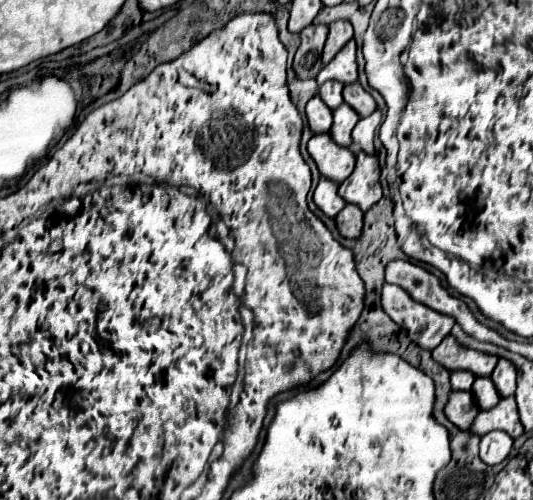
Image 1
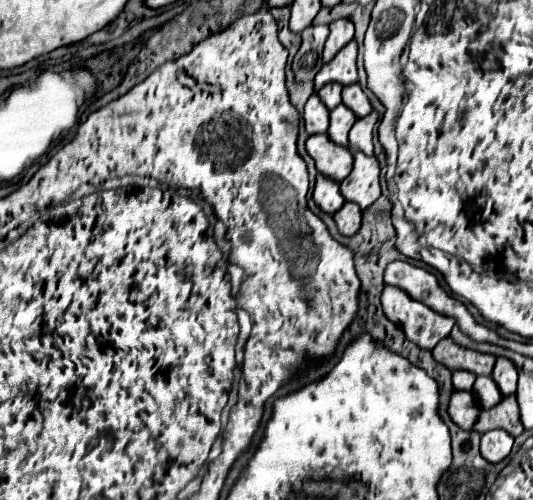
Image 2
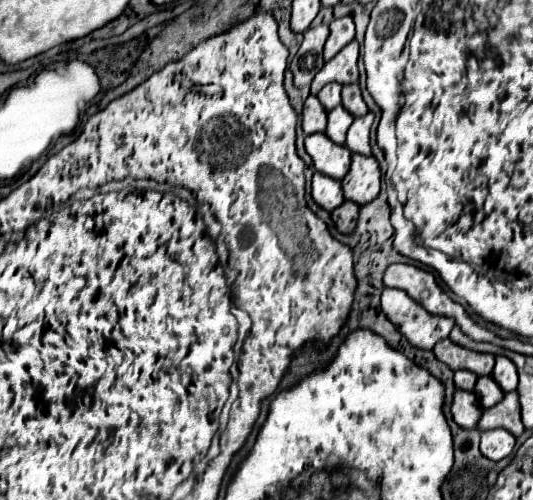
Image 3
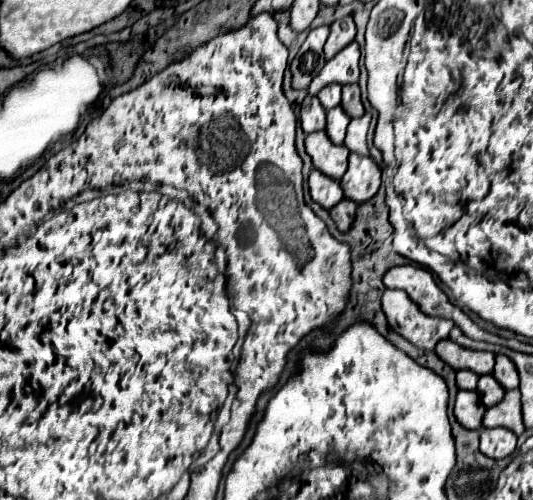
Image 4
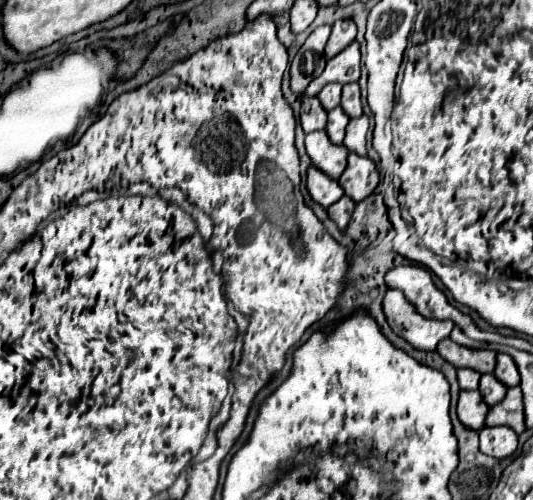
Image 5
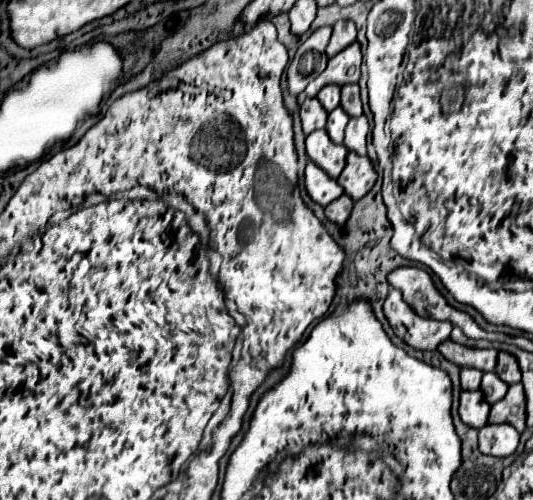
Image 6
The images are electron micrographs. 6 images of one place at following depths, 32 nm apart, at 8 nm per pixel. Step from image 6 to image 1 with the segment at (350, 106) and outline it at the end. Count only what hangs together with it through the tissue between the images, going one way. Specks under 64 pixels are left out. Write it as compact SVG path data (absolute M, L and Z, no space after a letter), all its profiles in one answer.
M358 82L344 86L342 96L344 96L344 102L346 102L348 106L352 106L362 118L364 118L364 116L370 116L370 114L376 110L374 98L372 98Z

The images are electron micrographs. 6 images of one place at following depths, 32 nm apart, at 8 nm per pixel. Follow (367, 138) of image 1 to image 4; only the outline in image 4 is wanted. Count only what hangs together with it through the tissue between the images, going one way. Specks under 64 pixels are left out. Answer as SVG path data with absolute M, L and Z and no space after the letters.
M364 114L360 118L352 118L348 132L346 132L346 148L350 148L350 152L356 152L360 156L368 154L368 146L366 146L366 134L368 134L368 126L370 126L370 116Z

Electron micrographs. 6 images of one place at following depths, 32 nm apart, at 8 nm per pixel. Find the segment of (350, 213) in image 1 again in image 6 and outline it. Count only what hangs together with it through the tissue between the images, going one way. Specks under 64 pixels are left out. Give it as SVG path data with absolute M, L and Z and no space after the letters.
M342 194L340 198L336 198L334 202L330 202L326 208L324 208L324 214L326 214L326 218L330 220L330 222L334 222L334 224L344 224L344 220L348 220L348 212L352 210L352 200L346 196L346 194Z

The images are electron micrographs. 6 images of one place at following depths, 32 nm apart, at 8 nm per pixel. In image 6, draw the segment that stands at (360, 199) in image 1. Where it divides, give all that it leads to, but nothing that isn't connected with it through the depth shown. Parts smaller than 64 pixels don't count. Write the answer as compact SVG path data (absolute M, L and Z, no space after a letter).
M348 152L346 168L342 170L338 184L352 200L360 200L376 182L376 170L368 156L358 156L356 152Z

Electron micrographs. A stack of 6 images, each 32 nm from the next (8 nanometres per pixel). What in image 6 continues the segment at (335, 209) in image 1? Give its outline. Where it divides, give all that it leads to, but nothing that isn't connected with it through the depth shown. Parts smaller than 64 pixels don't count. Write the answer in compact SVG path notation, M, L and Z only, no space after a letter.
M310 160L306 164L306 180L304 182L306 182L306 190L308 190L310 198L314 202L318 202L320 206L328 206L332 200L336 200L344 192L334 178L330 178L322 168L318 168Z

